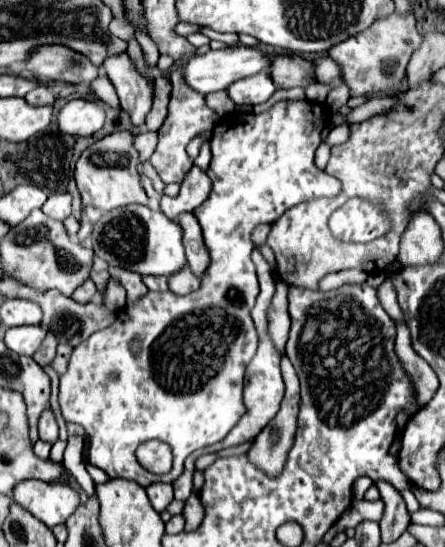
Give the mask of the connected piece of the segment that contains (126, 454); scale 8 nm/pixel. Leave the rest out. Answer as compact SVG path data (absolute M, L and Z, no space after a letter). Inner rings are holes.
M303 100L303 102L279 102L271 110L263 112L263 114L231 112L231 114L223 116L219 120L219 124L215 126L213 138L211 138L213 160L211 160L211 166L209 166L207 174L213 180L213 190L211 190L209 198L199 208L193 210L195 218L199 220L201 228L203 228L203 238L205 238L207 250L211 254L211 264L209 264L209 268L207 268L207 272L205 272L205 276L201 280L201 288L197 292L193 292L193 294L187 294L187 296L177 296L177 294L171 294L169 290L167 292L149 292L147 298L141 298L135 306L131 306L129 310L123 310L121 316L115 320L115 324L111 324L105 330L99 330L99 332L91 334L91 338L87 338L83 344L79 344L77 348L73 348L73 354L69 358L69 368L63 374L61 384L59 384L59 404L61 404L61 410L63 410L65 422L75 422L75 424L83 426L85 432L87 432L87 438L89 438L87 462L93 464L93 466L97 466L97 468L101 468L107 476L135 480L141 486L149 486L153 482L173 482L183 472L183 462L185 462L185 458L191 452L195 452L197 448L205 448L209 444L215 444L215 442L223 440L227 436L227 432L235 426L235 422L239 422L239 418L243 416L245 406L243 406L241 392L243 392L245 366L255 356L255 350L257 350L257 332L255 332L255 326L253 326L253 320L251 320L251 308L255 306L255 298L259 294L259 284L257 284L255 264L251 262L251 252L255 248L253 242L251 242L251 232L259 224L273 224L275 220L279 220L289 206L295 206L295 204L299 204L303 200L319 198L319 196L329 196L331 198L331 196L337 196L339 194L341 182L337 178L329 176L327 172L319 170L313 164L315 150L321 144L321 130L325 126L327 126L327 108L323 110L323 106L313 104L313 102L307 102L307 100ZM135 340L139 342L139 350L137 352L131 350L131 342L135 342ZM153 438L163 440L163 442L171 444L171 448L173 448L173 468L171 468L169 474L163 474L163 476L145 476L145 468L135 460L137 446L141 442L153 440Z

